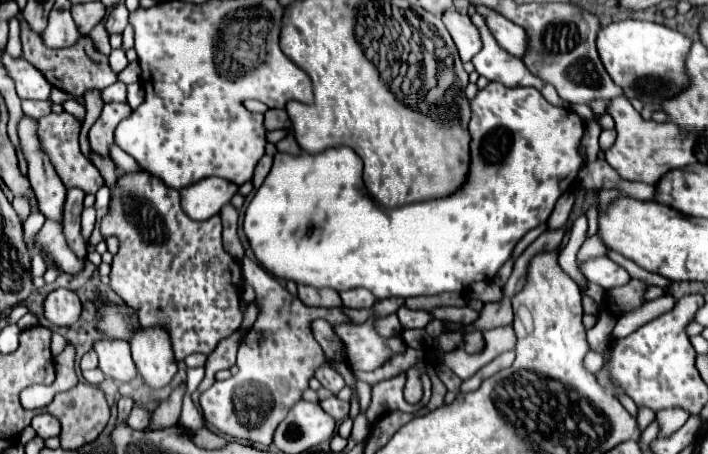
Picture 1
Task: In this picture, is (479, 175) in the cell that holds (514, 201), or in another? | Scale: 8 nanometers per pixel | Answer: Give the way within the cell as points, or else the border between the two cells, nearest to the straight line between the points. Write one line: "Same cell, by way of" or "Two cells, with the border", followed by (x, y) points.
Same cell, by way of (519, 205), (514, 211), (497, 191)

